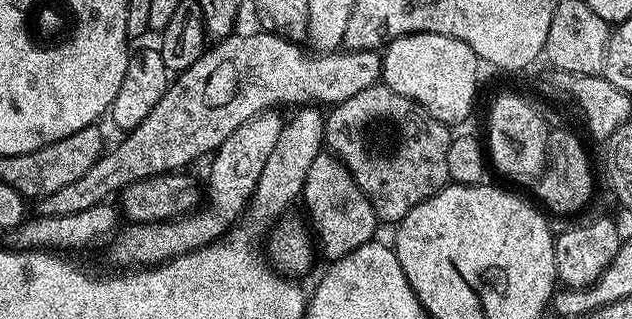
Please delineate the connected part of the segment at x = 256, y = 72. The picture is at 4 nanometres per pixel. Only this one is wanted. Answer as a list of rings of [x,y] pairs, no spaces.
[[[258,30],[257,35],[240,35],[234,33],[228,35],[226,39],[214,42],[206,51],[201,54],[199,61],[195,61],[195,65],[191,65],[186,71],[180,72],[170,82],[169,87],[163,93],[163,97],[159,101],[159,105],[155,105],[155,109],[151,109],[151,113],[147,113],[147,117],[143,117],[143,121],[139,121],[139,125],[134,131],[128,132],[124,136],[125,139],[118,147],[111,146],[104,152],[101,159],[83,177],[79,177],[77,181],[66,185],[57,193],[51,193],[49,196],[40,200],[39,208],[40,214],[43,215],[70,215],[71,213],[83,213],[83,209],[91,209],[91,205],[99,205],[106,202],[110,197],[116,196],[118,193],[124,191],[127,185],[131,185],[140,179],[146,179],[152,175],[167,175],[170,173],[180,172],[188,163],[196,161],[200,155],[208,156],[210,153],[216,152],[223,141],[232,139],[235,129],[239,129],[239,125],[243,125],[247,121],[251,121],[251,117],[261,114],[263,111],[280,108],[280,103],[297,103],[293,105],[322,105],[321,103],[329,103],[328,105],[336,105],[347,101],[347,97],[355,97],[355,93],[363,93],[363,89],[374,86],[381,79],[381,55],[376,50],[371,51],[355,51],[352,49],[338,49],[328,53],[310,53],[308,55],[304,50],[304,46],[291,42],[289,39],[284,39],[278,35],[270,35],[267,31]]]

